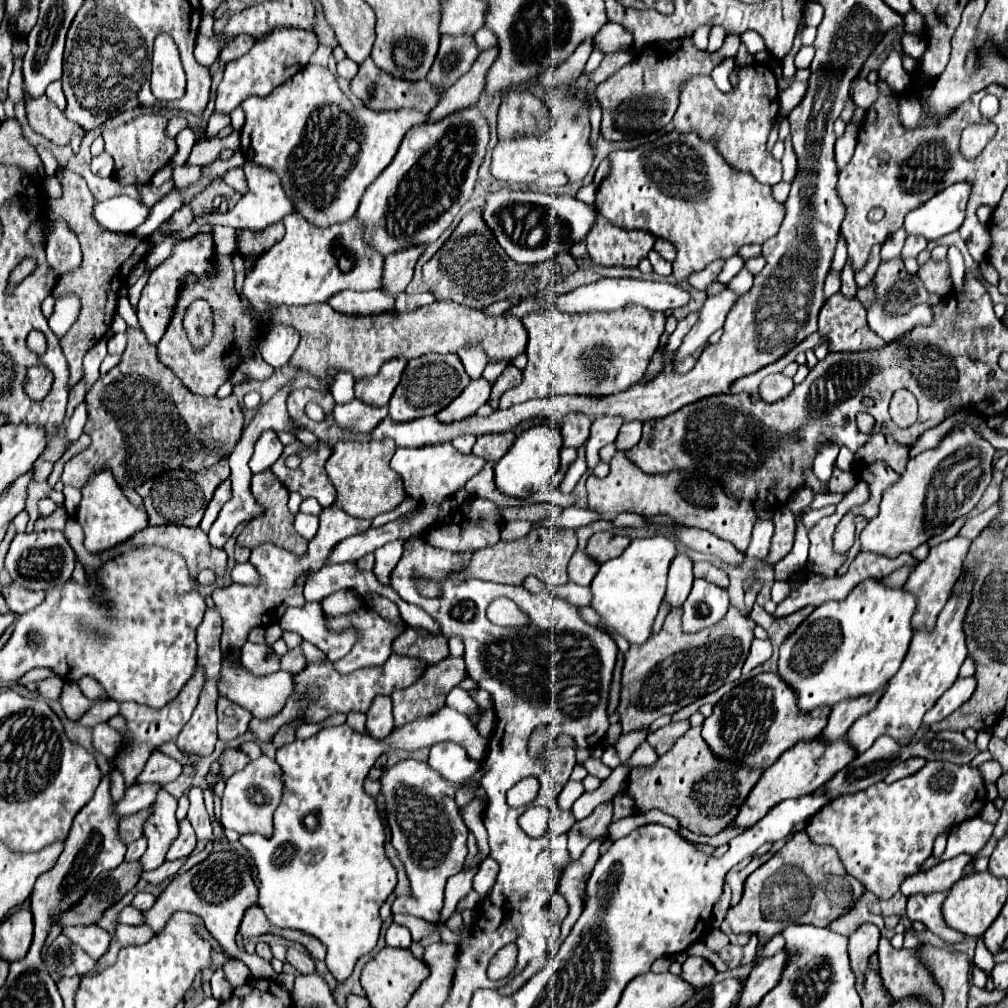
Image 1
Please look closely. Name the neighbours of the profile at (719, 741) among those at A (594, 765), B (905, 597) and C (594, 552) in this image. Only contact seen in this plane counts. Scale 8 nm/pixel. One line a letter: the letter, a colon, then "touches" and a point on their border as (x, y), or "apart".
A: apart
B: touches (796, 697)
C: apart

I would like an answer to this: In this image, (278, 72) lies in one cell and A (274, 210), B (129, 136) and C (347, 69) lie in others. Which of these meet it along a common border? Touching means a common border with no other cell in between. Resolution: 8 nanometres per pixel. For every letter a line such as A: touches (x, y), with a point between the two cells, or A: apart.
A: apart
B: apart
C: apart

